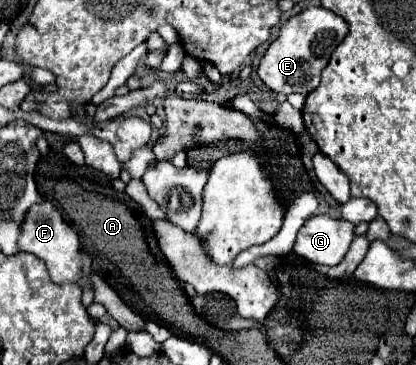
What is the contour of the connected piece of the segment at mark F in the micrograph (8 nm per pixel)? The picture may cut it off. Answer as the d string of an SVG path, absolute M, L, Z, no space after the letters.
M51 202L31 206L31 210L27 212L27 218L23 222L23 234L19 238L19 248L23 252L29 252L29 254L35 254L37 258L41 258L55 284L79 284L81 288L85 288L85 286L93 288L91 274L87 274L83 278L83 262L79 256L79 236L75 234L75 230L69 224L63 222L61 214L55 210L55 206Z

